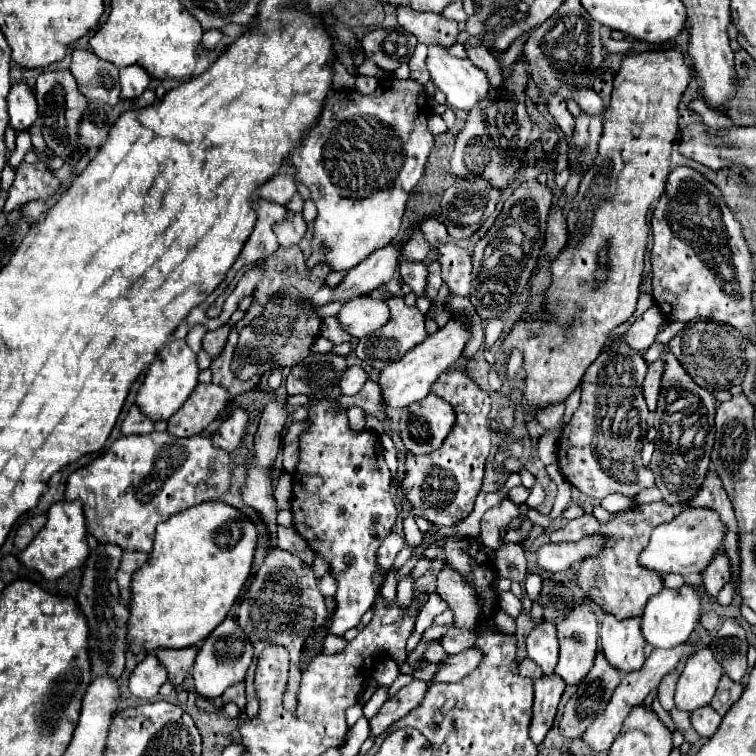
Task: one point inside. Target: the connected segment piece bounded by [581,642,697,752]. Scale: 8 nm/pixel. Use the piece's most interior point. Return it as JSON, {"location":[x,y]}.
{"location":[634,688]}

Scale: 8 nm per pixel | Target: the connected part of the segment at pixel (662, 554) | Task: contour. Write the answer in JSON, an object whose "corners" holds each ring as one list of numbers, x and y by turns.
{"corners":[[683,508,671,522,661,524,653,530,649,544,639,554,639,566,659,572,659,574,691,574,703,572,713,560,713,554,719,552,723,544,723,524,719,516,707,508]]}

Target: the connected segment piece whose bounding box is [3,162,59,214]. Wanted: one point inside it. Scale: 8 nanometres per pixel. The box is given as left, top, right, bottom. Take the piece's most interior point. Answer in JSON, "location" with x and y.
{"location":[32,181]}

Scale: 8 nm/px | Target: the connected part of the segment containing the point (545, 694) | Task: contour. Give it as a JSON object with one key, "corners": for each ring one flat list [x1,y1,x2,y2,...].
{"corners":[[557,674,541,676,539,680,535,680,533,720,531,720,531,728,529,728,529,738,535,744,541,744,545,734,549,732,563,690,565,690,563,678]]}

